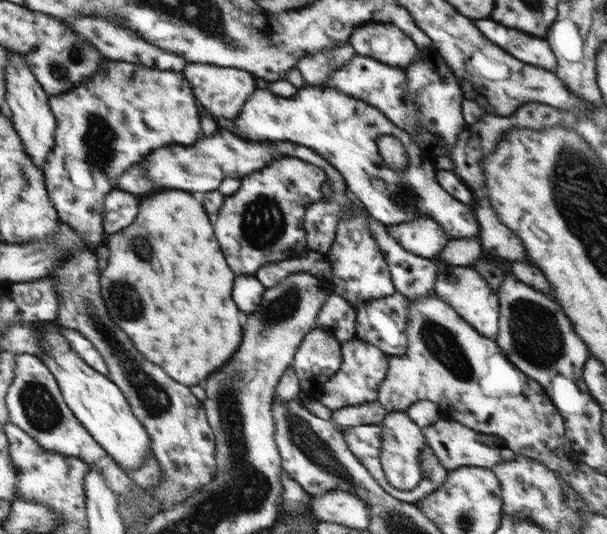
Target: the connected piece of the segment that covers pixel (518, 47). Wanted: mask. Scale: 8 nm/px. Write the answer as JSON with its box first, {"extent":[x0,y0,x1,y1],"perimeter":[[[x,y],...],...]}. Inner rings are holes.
{"extent":[475,18,556,71],"perimeter":[[[491,18],[475,20],[475,26],[495,45],[504,49],[515,59],[532,66],[553,71],[556,68],[556,54],[546,39],[529,35],[517,29],[509,29]]]}

